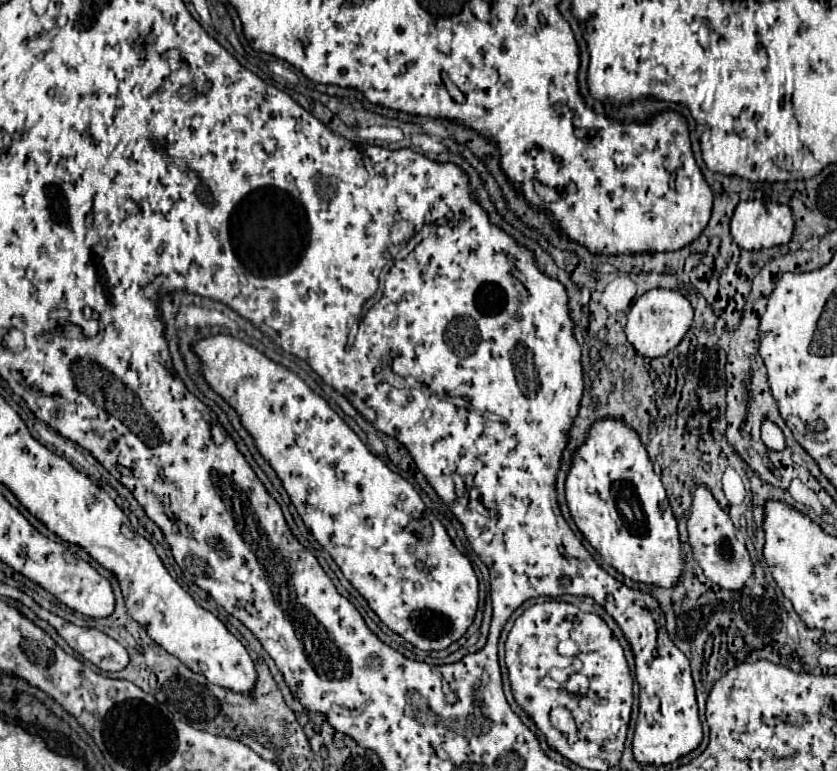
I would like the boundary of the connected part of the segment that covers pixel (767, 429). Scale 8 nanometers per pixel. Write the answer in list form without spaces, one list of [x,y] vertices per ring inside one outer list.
[[[768,419],[762,423],[762,441],[764,441],[766,449],[770,449],[770,451],[782,451],[786,445],[782,431]]]

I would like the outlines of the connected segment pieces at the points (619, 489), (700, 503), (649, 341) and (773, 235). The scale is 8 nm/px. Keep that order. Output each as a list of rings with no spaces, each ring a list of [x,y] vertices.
[[[604,419],[590,429],[590,437],[578,455],[566,479],[566,501],[578,531],[588,539],[604,563],[610,563],[618,573],[636,583],[658,587],[676,587],[684,573],[684,557],[680,549],[678,523],[672,513],[660,477],[654,473],[646,449],[638,435],[618,419]]]
[[[698,485],[694,491],[694,503],[688,519],[688,535],[694,559],[698,561],[698,565],[710,581],[728,591],[744,589],[746,581],[754,575],[754,563],[748,555],[746,545],[736,539],[736,531],[728,513],[722,511],[722,507],[716,503],[712,493],[704,485]]]
[[[652,289],[630,305],[626,337],[640,357],[648,359],[664,357],[682,341],[682,337],[690,329],[690,323],[692,323],[692,307],[684,295],[670,289]]]
[[[766,201],[738,203],[732,223],[730,223],[730,233],[732,233],[734,243],[746,251],[760,251],[760,249],[788,245],[792,239],[792,231],[794,231],[794,219],[792,219],[790,209],[784,205],[774,205]]]

